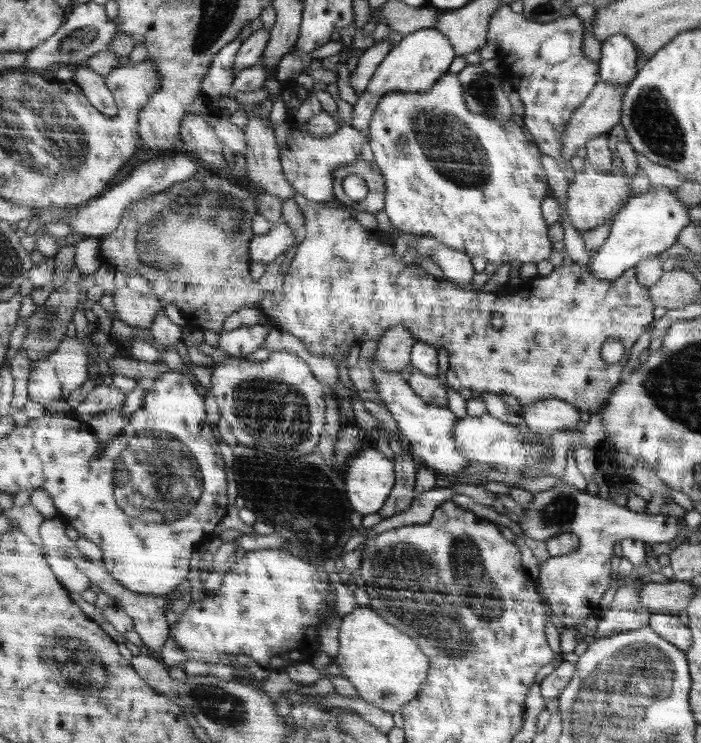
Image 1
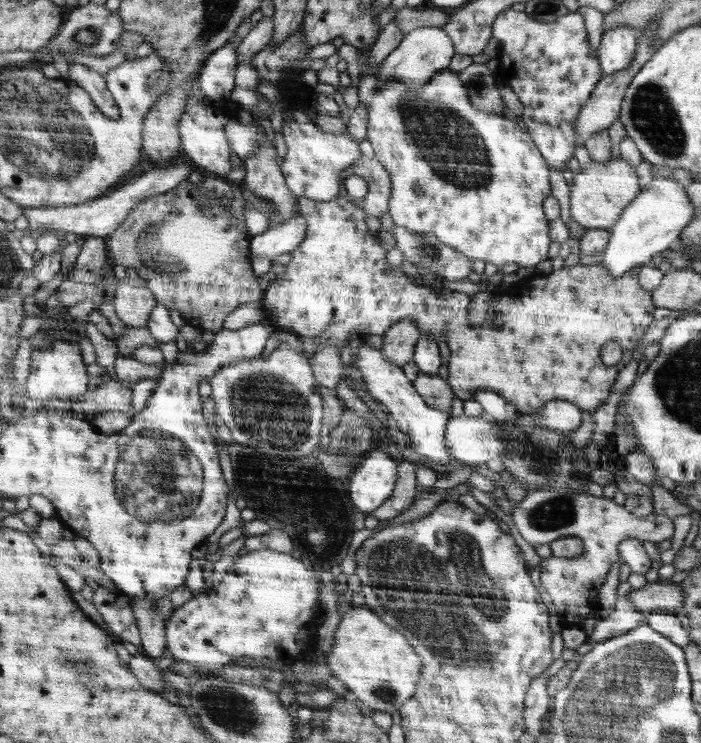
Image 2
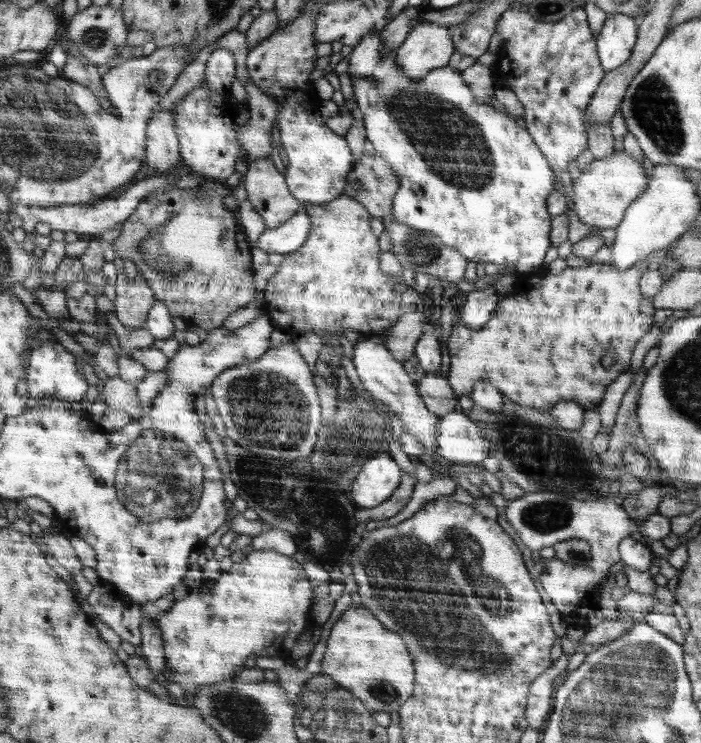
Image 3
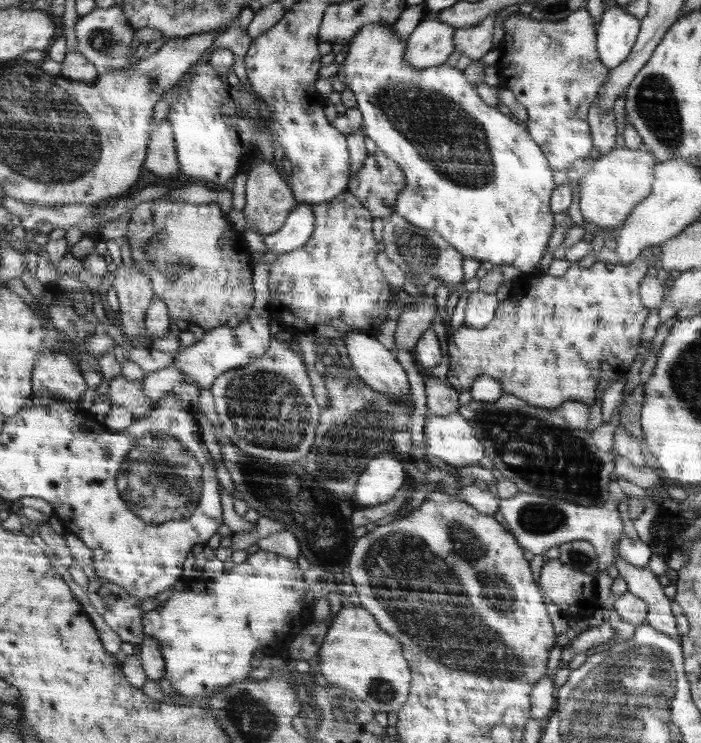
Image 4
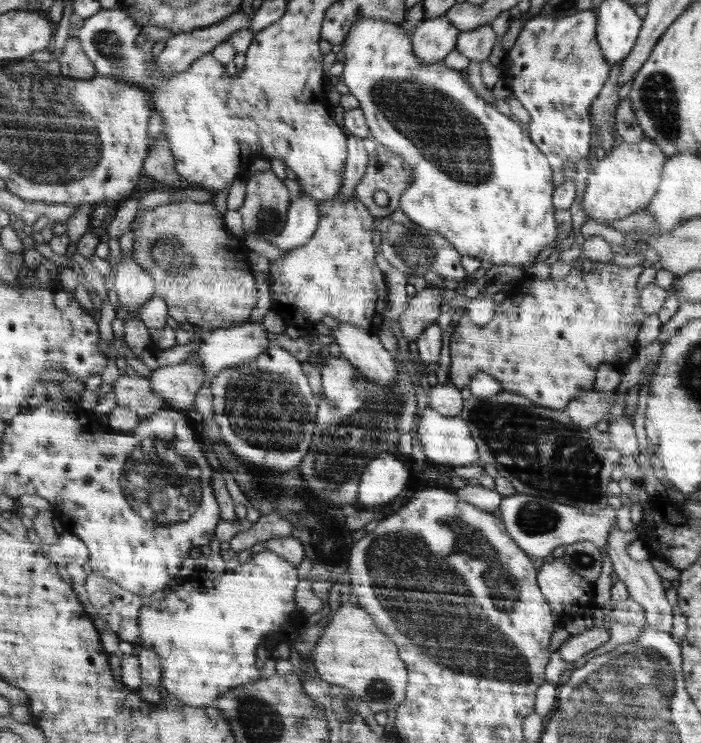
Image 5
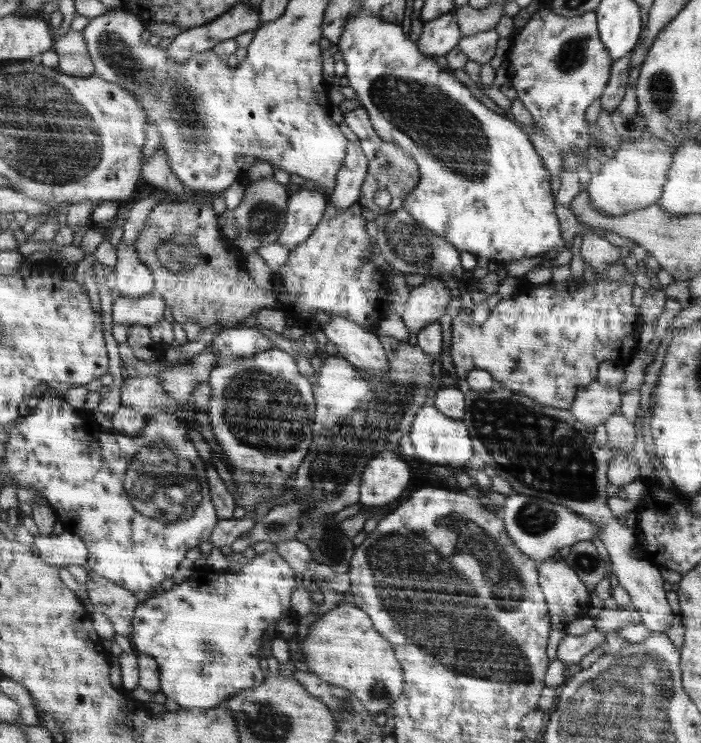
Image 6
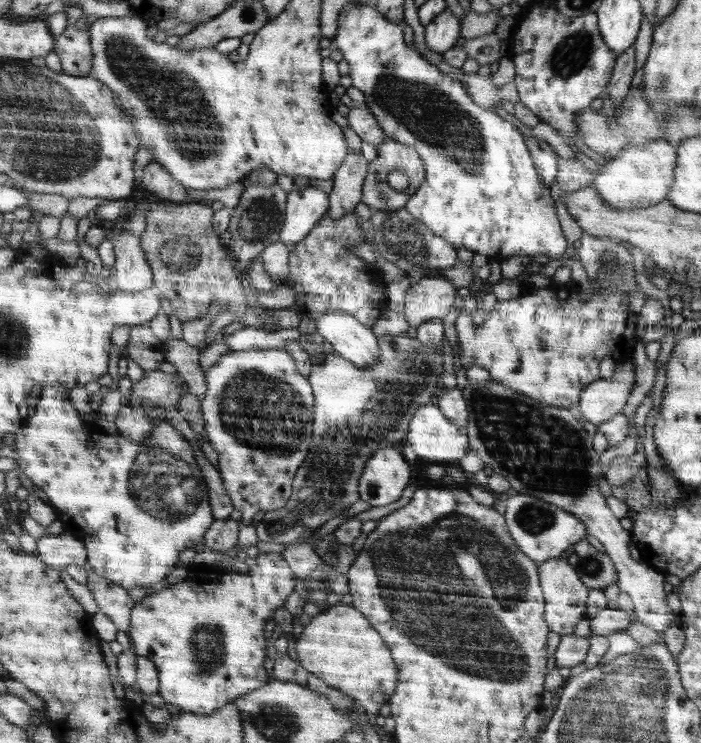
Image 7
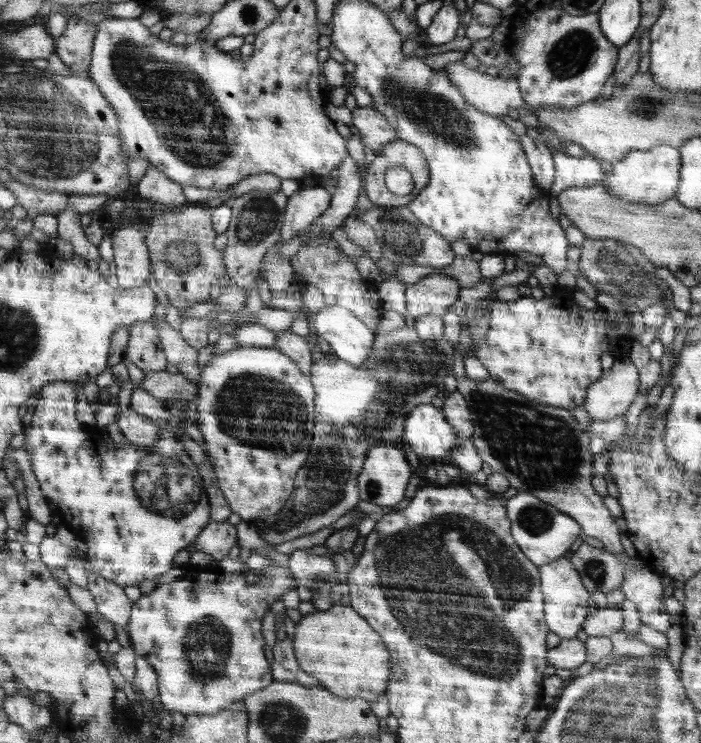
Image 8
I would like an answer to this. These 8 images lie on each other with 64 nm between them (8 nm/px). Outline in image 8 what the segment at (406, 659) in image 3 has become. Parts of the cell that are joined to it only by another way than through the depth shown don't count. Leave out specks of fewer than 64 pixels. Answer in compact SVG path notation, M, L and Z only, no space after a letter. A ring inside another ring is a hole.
M335 602L326 612L314 612L304 616L295 628L293 652L302 670L320 678L319 682L334 695L346 698L364 698L368 704L374 704L380 696L386 695L389 679L391 678L390 654L383 644L381 636L370 628L371 623L351 606Z

